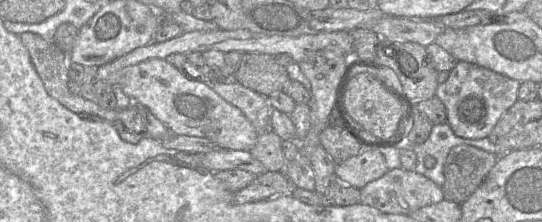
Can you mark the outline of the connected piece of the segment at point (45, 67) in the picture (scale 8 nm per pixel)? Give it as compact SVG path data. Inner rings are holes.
M21 33L19 37L27 48L31 62L41 78L46 92L58 102L60 102L67 109L81 116L91 118L99 118L109 122L114 122L119 113L119 109L106 109L98 105L97 101L87 100L80 95L72 94L68 88L69 81L68 69L72 61L69 59L69 54L60 49L53 41L47 41L38 34L34 33Z

